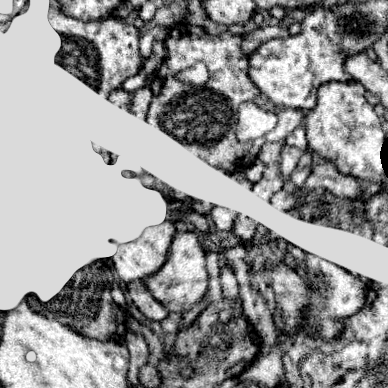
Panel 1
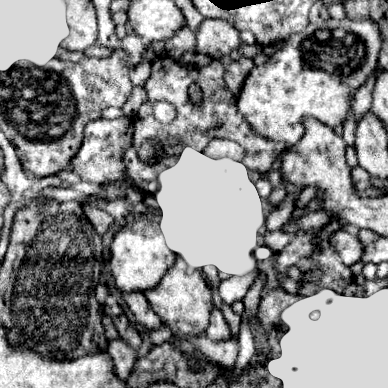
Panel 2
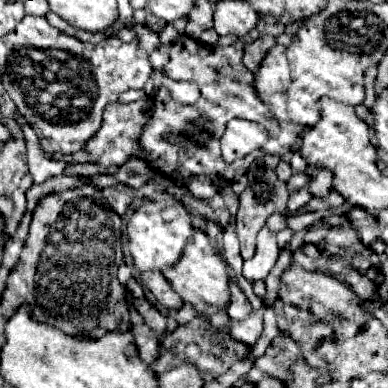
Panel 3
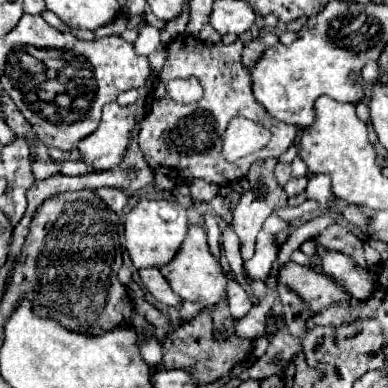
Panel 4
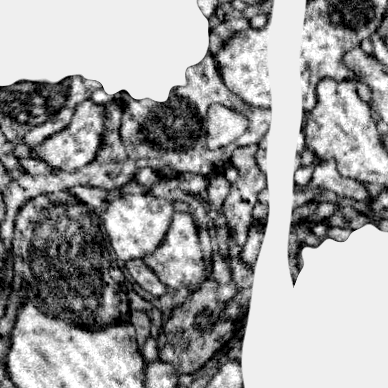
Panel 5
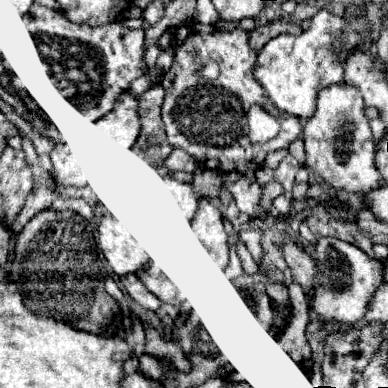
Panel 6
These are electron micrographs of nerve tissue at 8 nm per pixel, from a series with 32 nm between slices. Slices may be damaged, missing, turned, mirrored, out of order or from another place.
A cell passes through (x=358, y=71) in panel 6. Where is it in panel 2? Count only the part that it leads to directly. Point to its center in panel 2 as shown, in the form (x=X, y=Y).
(x=373, y=146)

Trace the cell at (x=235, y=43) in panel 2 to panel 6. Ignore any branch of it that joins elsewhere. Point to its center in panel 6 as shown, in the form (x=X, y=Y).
(x=242, y=2)

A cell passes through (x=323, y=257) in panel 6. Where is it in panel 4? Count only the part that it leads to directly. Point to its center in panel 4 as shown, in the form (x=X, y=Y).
(x=360, y=284)

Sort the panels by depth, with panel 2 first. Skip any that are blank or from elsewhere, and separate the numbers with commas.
2, 3, 4, 5, 1, 6

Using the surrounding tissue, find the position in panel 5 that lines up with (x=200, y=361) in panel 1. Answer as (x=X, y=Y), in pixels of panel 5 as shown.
(x=193, y=332)

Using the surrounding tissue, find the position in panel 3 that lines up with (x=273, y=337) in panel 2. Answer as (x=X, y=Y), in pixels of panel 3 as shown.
(x=295, y=318)

